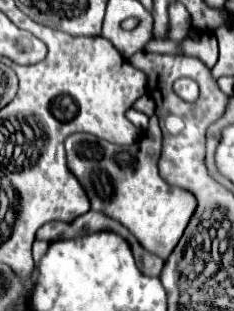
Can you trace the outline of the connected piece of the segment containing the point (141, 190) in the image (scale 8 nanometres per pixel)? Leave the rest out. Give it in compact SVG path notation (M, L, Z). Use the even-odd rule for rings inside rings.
M151 117L147 131L141 135L141 139L137 139L129 147L113 145L91 133L75 133L67 137L65 149L67 149L69 171L77 177L77 181L85 189L93 211L77 217L71 223L63 223L63 221L45 223L45 227L41 227L37 233L39 241L35 241L35 245L32 246L33 259L41 261L47 249L45 241L73 239L73 237L83 237L85 233L97 233L97 231L113 231L125 237L125 241L133 251L137 267L143 273L147 273L147 277L159 277L163 269L163 259L171 255L171 251L175 249L177 241L181 239L195 211L195 197L185 189L171 187L159 175L157 161L161 151L161 129L159 129L157 117Z

